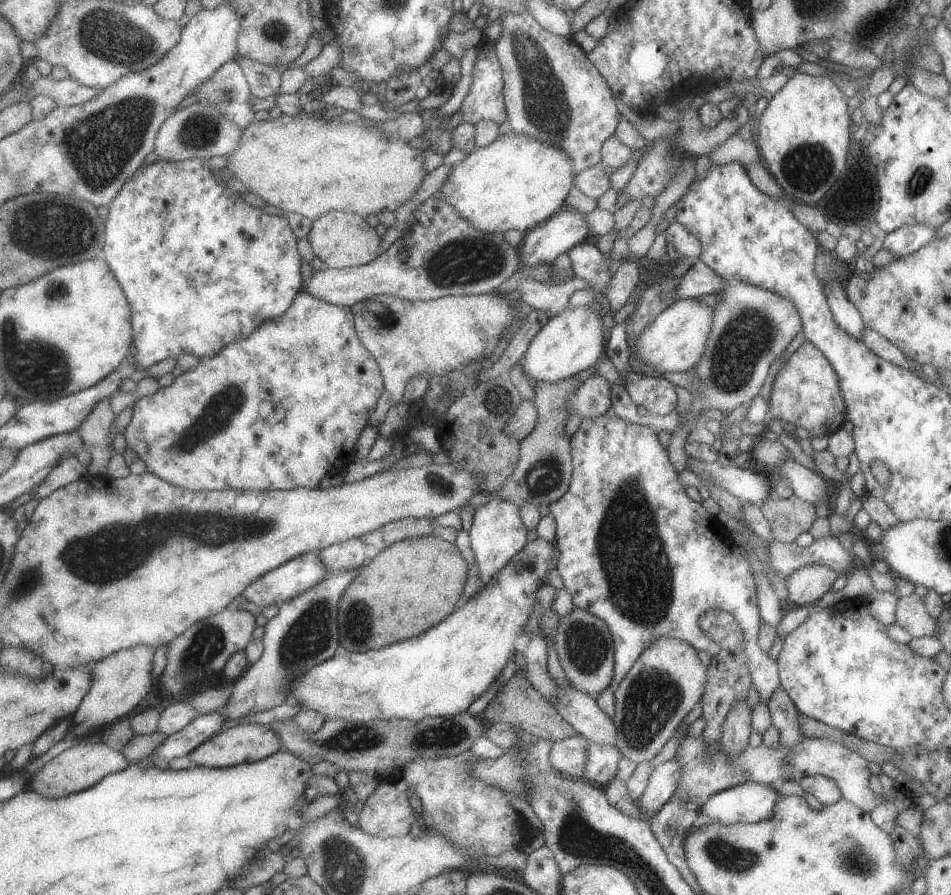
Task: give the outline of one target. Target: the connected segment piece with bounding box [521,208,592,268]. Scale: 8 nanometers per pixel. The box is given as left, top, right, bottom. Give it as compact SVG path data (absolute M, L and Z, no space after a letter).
M569 208L553 216L538 228L528 231L522 244L522 260L528 268L552 264L564 253L570 252L586 237L592 236L586 222L586 213Z

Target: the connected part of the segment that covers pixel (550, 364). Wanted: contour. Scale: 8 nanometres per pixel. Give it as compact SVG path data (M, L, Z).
M572 305L556 318L551 318L538 333L536 340L532 342L532 348L528 350L526 358L522 361L527 373L538 383L562 382L578 374L588 373L597 364L598 358L606 348L603 315L603 312L598 314L586 305L581 307Z

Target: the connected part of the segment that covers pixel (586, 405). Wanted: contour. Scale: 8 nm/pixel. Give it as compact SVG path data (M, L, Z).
M588 374L584 384L578 388L574 398L570 400L570 414L584 418L598 418L609 412L613 406L610 384L605 377Z

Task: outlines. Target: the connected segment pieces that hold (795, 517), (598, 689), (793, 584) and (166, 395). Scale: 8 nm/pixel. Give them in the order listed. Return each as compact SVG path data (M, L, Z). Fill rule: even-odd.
M796 495L785 499L768 499L760 506L764 516L772 526L775 541L794 543L803 532L808 532L817 518L816 506L798 498Z
M576 607L570 616L565 616L562 620L554 643L569 680L578 690L597 699L598 695L612 684L615 646L610 629L604 620L592 616L584 608Z
M826 565L800 567L786 580L788 600L792 607L815 604L842 574Z
M307 291L302 292L296 298L294 306L284 314L282 318L264 322L250 338L242 338L238 342L232 342L226 346L226 350L220 356L214 358L201 358L197 367L186 371L175 383L169 387L162 387L162 390L152 396L144 398L136 406L134 422L130 424L126 436L130 446L146 460L147 468L160 478L166 479L170 484L182 487L191 491L224 491L224 490L294 490L296 488L318 489L322 486L322 480L326 476L342 474L352 463L359 459L358 444L364 430L372 422L374 414L378 410L380 398L386 392L385 374L381 363L376 355L366 346L357 328L357 318L353 307L336 305L328 300L322 300ZM264 402L276 402L286 410L286 416L280 422L270 422L262 416L260 406Z

